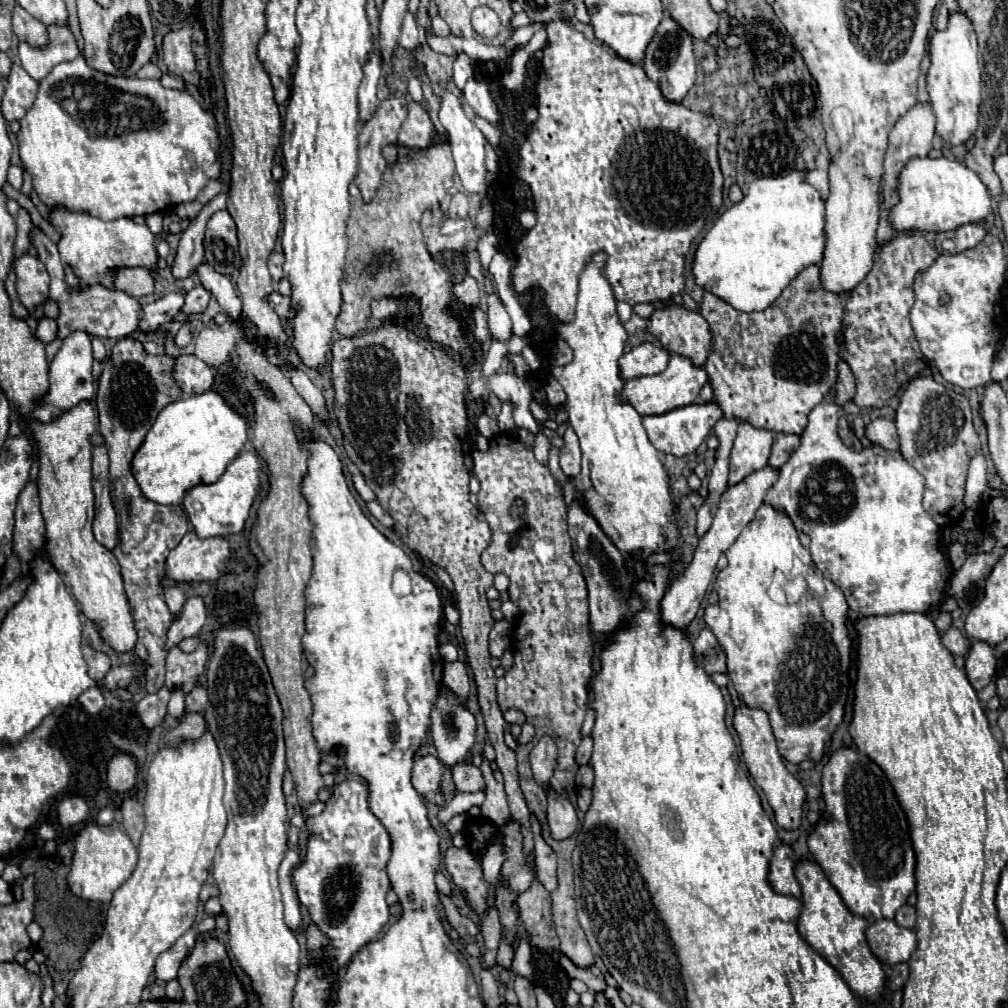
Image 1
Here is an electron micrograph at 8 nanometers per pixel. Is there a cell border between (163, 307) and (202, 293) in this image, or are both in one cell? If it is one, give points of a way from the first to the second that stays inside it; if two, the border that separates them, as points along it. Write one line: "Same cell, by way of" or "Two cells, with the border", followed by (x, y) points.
Two cells, with the border (175, 319), (175, 317), (180, 313), (180, 310), (184, 309), (185, 293)

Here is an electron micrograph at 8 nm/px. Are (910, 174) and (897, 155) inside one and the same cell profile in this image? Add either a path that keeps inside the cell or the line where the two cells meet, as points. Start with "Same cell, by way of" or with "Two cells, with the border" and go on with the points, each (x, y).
Two cells, with the border (899, 233), (888, 224), (886, 218), (888, 210), (898, 202), (898, 174), (910, 158), (923, 158), (928, 155)

